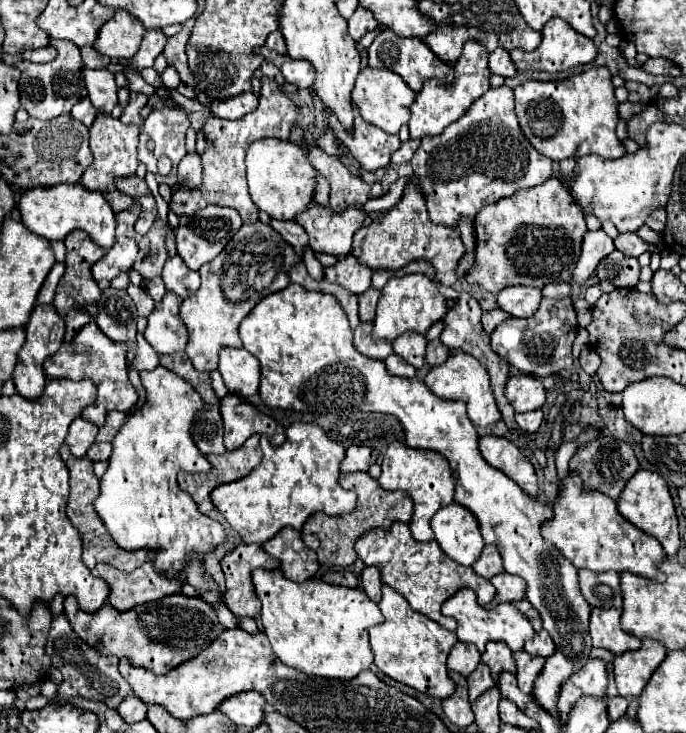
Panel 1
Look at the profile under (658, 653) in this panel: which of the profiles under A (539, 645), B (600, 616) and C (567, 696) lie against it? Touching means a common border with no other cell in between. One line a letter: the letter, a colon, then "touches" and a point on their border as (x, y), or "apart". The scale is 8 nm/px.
A: apart
B: touches (630, 650)
C: apart

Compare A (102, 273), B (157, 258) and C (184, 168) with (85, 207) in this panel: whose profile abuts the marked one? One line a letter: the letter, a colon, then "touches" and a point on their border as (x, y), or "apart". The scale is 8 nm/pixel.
A: touches (114, 233)
B: apart
C: apart

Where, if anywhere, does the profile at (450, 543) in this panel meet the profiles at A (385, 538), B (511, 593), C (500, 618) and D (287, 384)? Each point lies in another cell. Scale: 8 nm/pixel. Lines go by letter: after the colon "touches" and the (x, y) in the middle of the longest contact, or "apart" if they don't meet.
A: touches (449, 556)
B: apart
C: apart
D: touches (474, 518)

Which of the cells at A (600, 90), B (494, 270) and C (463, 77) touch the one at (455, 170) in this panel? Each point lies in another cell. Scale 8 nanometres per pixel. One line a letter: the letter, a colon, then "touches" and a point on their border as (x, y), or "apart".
A: touches (525, 135)
B: touches (512, 194)
C: touches (458, 118)

